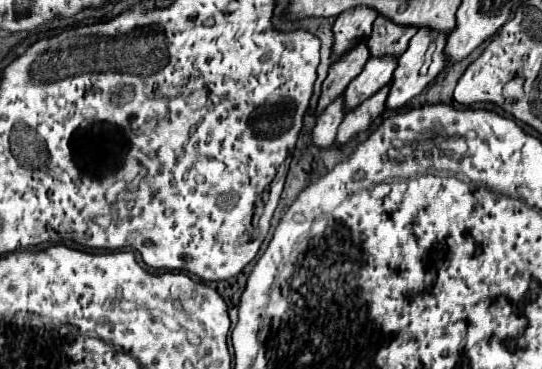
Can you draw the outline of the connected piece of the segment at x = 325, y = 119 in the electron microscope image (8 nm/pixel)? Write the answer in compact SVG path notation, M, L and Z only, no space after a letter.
M337 97L335 101L331 101L331 105L327 105L327 109L323 109L323 113L317 115L317 125L313 129L313 143L317 147L329 147L335 141L337 135L337 127L343 121L343 97Z

